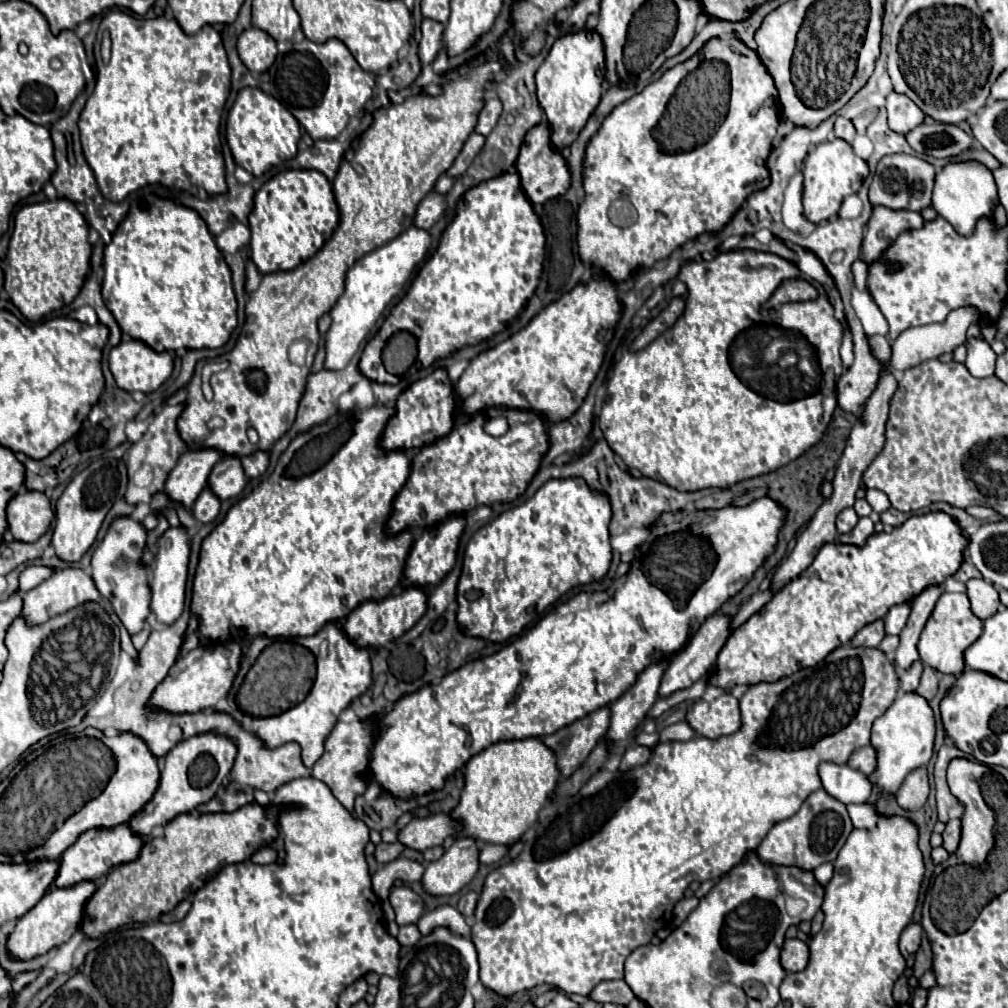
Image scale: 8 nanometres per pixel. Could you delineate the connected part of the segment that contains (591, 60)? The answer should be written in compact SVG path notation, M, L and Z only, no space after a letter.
M583 31L559 37L553 43L547 59L539 67L535 81L537 81L539 105L545 111L551 127L551 147L567 153L569 145L577 139L579 131L585 127L589 115L595 111L603 93L605 55L601 37L597 33L587 37Z

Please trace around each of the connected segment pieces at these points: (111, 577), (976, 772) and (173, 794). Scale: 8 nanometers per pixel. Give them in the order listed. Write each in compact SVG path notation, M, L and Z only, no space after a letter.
M115 517L107 529L107 535L103 537L103 541L93 551L93 557L91 557L95 587L99 589L105 601L111 601L113 611L117 613L121 623L127 627L129 635L135 635L141 631L151 605L149 575L147 575L147 569L139 565L139 557L143 557L143 549L147 545L147 533L149 531L139 521L131 517Z
M965 757L951 759L947 767L947 785L955 799L963 805L963 817L961 817L961 843L957 851L951 855L951 859L957 859L957 863L969 863L969 865L979 865L985 861L987 853L993 849L995 839L993 839L993 809L989 809L981 797L979 791L979 779L989 767L979 763L979 761L969 761Z
M211 733L195 735L191 739L181 741L165 757L165 767L161 771L161 779L159 779L159 787L157 787L155 795L139 813L135 813L131 817L131 821L129 821L131 831L139 837L147 837L153 827L165 825L171 819L175 819L179 813L191 813L199 805L211 801L215 797L219 785L223 785L225 777L229 775L233 761L235 761L235 753L237 753L237 749L227 737L219 737L219 735L211 735Z

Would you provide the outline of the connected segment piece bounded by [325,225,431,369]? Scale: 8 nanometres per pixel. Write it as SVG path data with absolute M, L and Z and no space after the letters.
M411 225L407 231L397 235L393 241L389 241L383 247L361 257L347 271L345 293L339 297L339 301L331 309L333 323L325 335L325 343L327 343L325 367L327 369L343 369L349 363L349 359L355 355L355 351L363 343L363 339L375 327L375 323L381 317L381 313L385 311L385 307L391 303L393 297L397 297L401 293L401 289L409 281L415 265L419 265L423 261L429 245L431 245L431 233Z

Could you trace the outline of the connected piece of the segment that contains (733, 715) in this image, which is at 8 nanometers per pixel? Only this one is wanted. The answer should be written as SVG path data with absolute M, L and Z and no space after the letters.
M723 693L713 703L697 701L687 713L687 723L697 735L707 739L717 739L721 735L731 735L739 729L739 701L731 693Z

